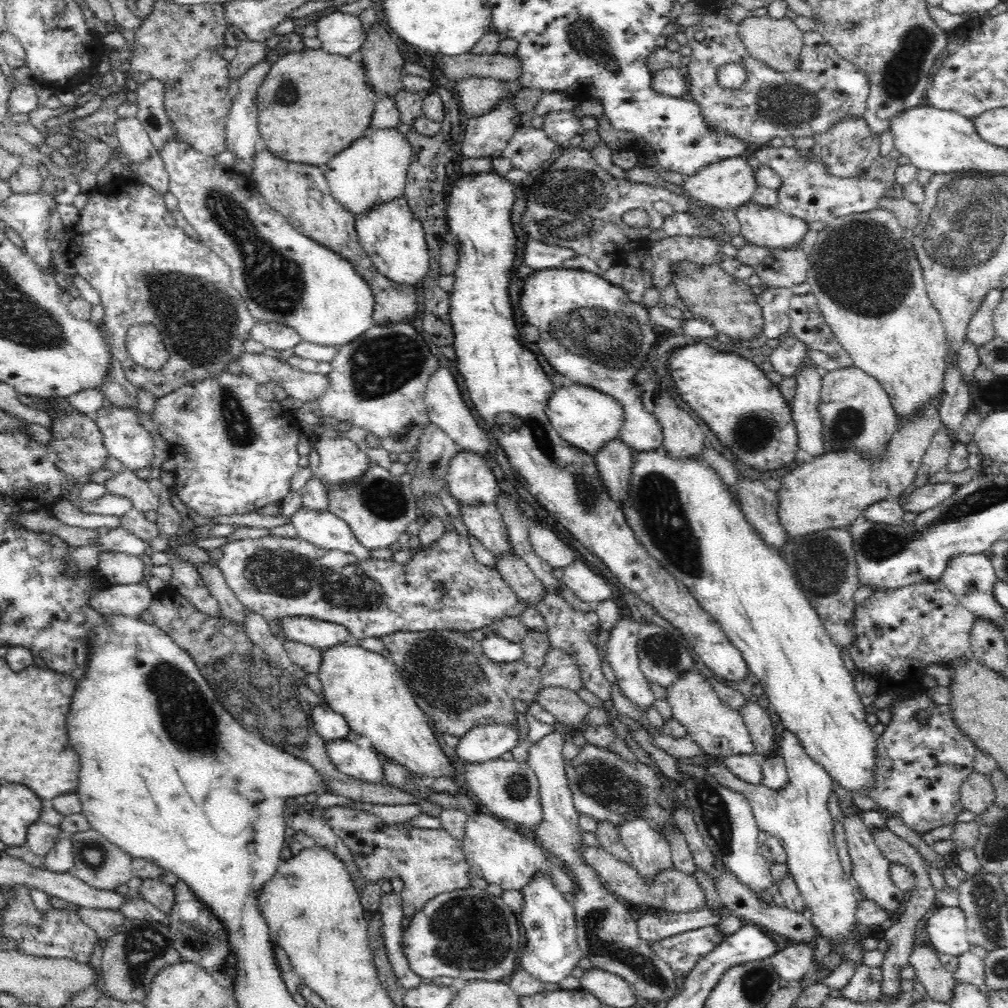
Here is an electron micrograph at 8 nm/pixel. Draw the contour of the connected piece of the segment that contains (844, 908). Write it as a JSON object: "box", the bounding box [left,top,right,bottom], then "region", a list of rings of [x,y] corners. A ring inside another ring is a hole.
{"box":[703,724,865,966],"region":[[[782,724],[780,734],[782,756],[787,768],[787,781],[780,790],[768,790],[764,783],[752,784],[736,777],[728,767],[719,762],[703,764],[708,776],[730,790],[737,790],[745,795],[752,807],[757,827],[778,838],[787,854],[789,873],[796,882],[796,887],[805,898],[807,915],[818,930],[818,936],[831,944],[831,950],[840,950],[841,960],[850,960],[856,966],[863,964],[865,950],[858,945],[862,934],[856,934],[857,885],[852,875],[844,873],[837,853],[832,816],[828,812],[828,797],[832,794],[833,780],[830,775],[808,758],[806,751],[794,736]]]}

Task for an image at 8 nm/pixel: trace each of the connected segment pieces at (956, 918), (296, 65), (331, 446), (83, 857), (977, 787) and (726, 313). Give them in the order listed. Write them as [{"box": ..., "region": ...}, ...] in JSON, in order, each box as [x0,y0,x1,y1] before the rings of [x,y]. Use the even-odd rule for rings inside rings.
[{"box":[924,906,969,956],"region":[[[959,906],[933,909],[926,917],[924,928],[927,942],[938,953],[958,956],[969,950],[965,914]]]},{"box":[255,48,376,167],"region":[[[305,48],[278,57],[257,88],[255,105],[258,107],[258,131],[266,149],[276,158],[320,167],[366,134],[376,102],[376,93],[366,84],[366,71],[361,62],[353,62],[340,54],[330,54],[321,48]]]},{"box":[312,438,370,487],"region":[[[320,438],[314,449],[319,454],[319,462],[313,466],[312,477],[326,487],[342,482],[352,484],[370,466],[368,455],[346,438]]]},{"box":[69,828,133,891],"region":[[[91,828],[76,832],[72,834],[71,841],[73,844],[73,864],[69,868],[69,873],[94,889],[115,891],[119,886],[127,884],[128,880],[133,877],[133,856],[112,844],[97,830]]]},{"box":[960,771,995,816],"region":[[[978,771],[970,774],[960,789],[963,807],[975,816],[984,813],[990,804],[994,804],[995,788],[991,783],[991,775],[980,774]]]},{"box":[670,261,764,341],"region":[[[688,261],[673,262],[670,266],[671,282],[676,285],[680,298],[700,320],[726,334],[733,340],[750,341],[762,338],[764,317],[757,301],[758,292],[753,292],[747,280],[738,280],[726,274],[719,264],[700,266]]]}]

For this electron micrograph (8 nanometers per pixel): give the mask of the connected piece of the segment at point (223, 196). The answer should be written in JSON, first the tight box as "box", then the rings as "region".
{"box":[158,139,375,349],"region":[[[170,139],[158,154],[169,175],[169,192],[178,199],[179,211],[200,234],[200,240],[231,269],[232,286],[244,297],[257,321],[289,326],[302,341],[338,349],[374,325],[375,302],[368,283],[346,258],[300,234],[285,216],[270,207],[251,177],[236,173],[218,158],[201,154],[179,140]]]}

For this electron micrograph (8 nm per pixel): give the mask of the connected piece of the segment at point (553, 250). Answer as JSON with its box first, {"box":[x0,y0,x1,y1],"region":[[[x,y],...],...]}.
{"box":[522,238,576,271],"region":[[[528,238],[524,247],[522,264],[534,269],[534,271],[562,268],[564,260],[575,255],[576,252],[571,248],[560,248]]]}

